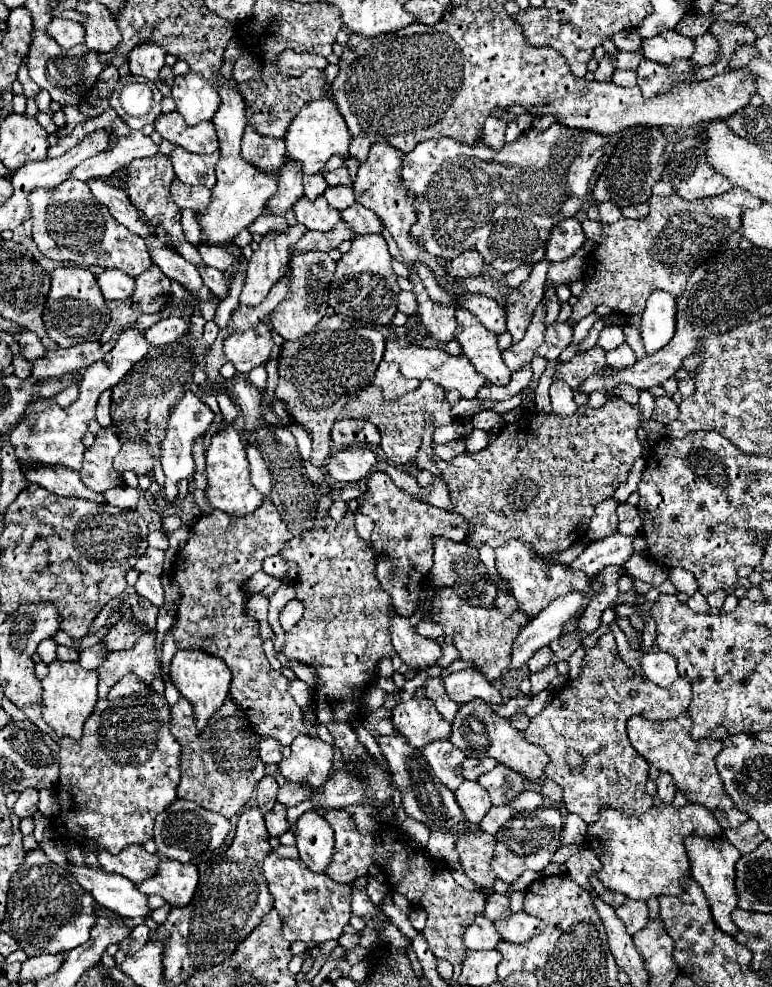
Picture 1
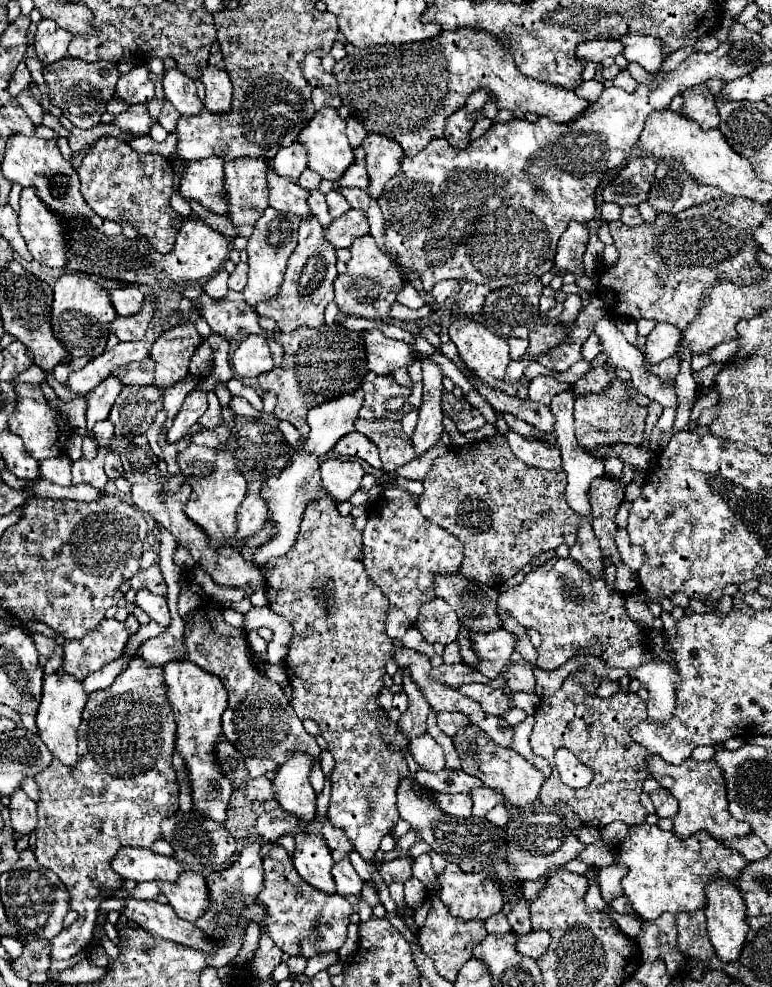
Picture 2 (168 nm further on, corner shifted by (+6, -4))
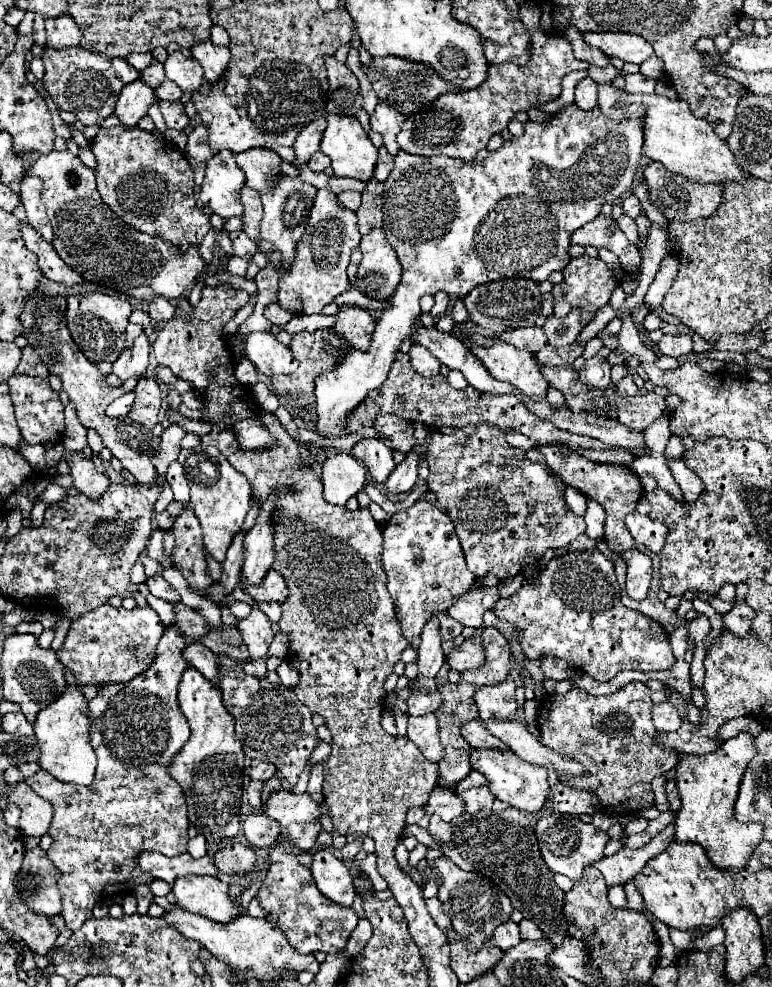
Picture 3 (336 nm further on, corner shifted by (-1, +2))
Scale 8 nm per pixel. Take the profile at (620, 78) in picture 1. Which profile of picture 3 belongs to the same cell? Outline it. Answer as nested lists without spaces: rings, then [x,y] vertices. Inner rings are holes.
[[[626,74],[626,92],[636,92],[636,94],[652,94],[656,88],[656,80],[654,78],[646,78],[644,74]]]

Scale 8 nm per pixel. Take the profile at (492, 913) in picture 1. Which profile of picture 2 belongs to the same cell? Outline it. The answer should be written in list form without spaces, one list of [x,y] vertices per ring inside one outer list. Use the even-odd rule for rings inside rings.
[[[503,912],[491,916],[491,918],[485,922],[485,928],[487,928],[489,934],[509,934],[509,932],[511,932],[511,926],[509,926],[509,922],[507,922],[507,918],[505,918]]]

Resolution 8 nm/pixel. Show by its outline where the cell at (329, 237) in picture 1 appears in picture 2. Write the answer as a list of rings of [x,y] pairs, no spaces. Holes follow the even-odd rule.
[[[349,210],[341,218],[333,220],[327,226],[327,240],[335,248],[349,248],[355,238],[365,236],[369,232],[369,222],[365,222],[365,214],[361,210]]]

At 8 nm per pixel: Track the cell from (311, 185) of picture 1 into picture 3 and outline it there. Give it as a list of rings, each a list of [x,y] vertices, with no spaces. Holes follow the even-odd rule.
[[[316,152],[316,154],[310,158],[310,162],[308,162],[308,168],[310,168],[312,172],[324,172],[328,166],[330,166],[330,160],[328,160],[328,156],[324,156],[322,152]]]

